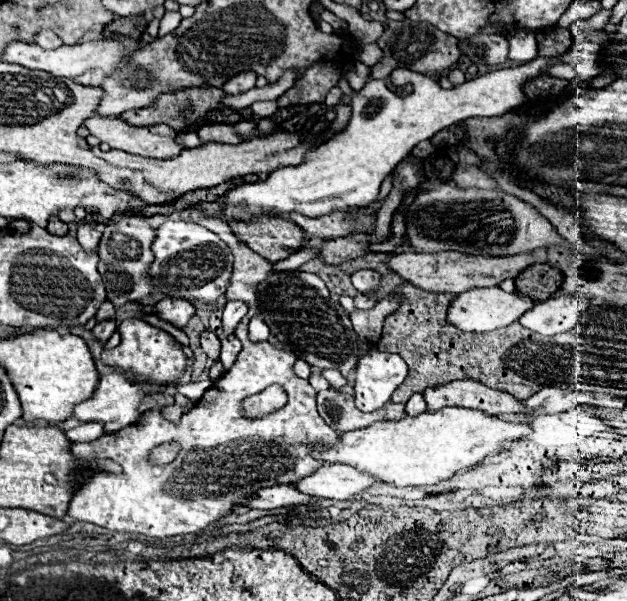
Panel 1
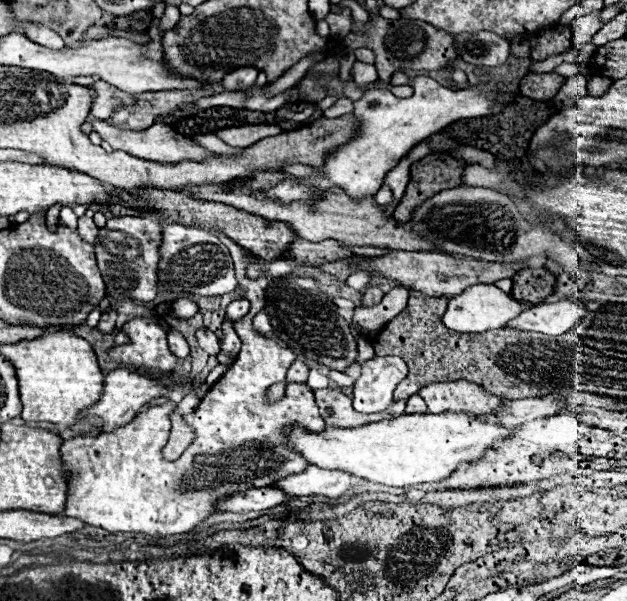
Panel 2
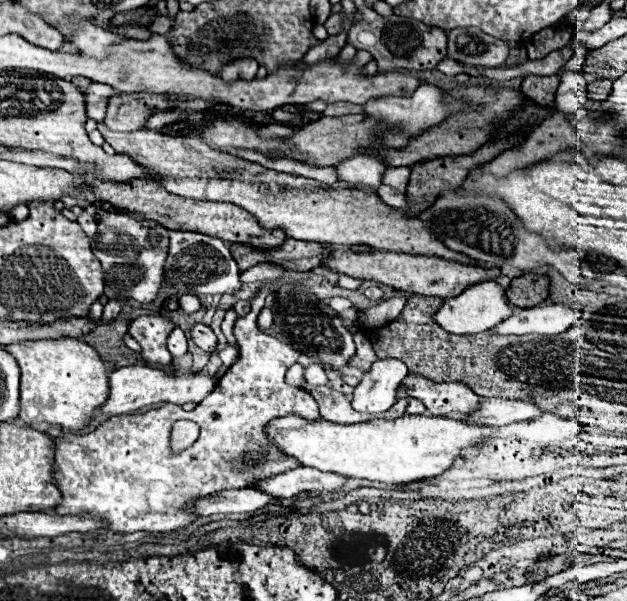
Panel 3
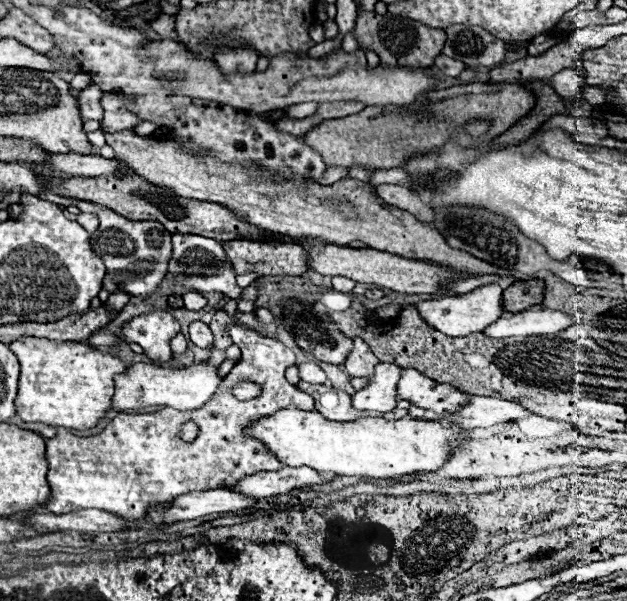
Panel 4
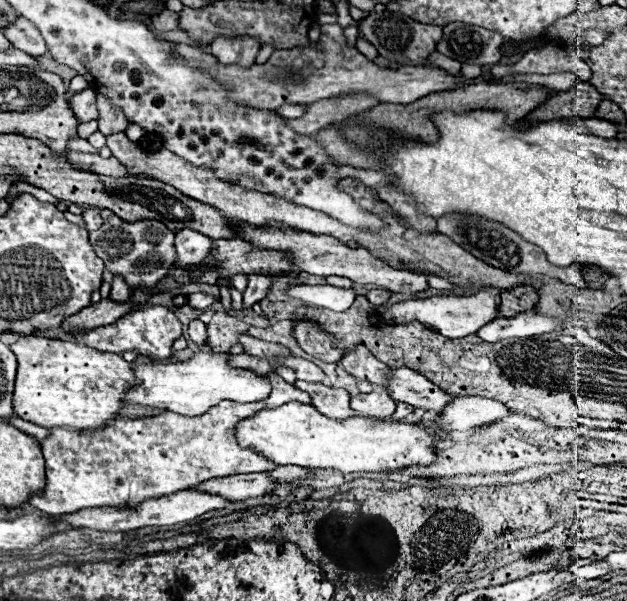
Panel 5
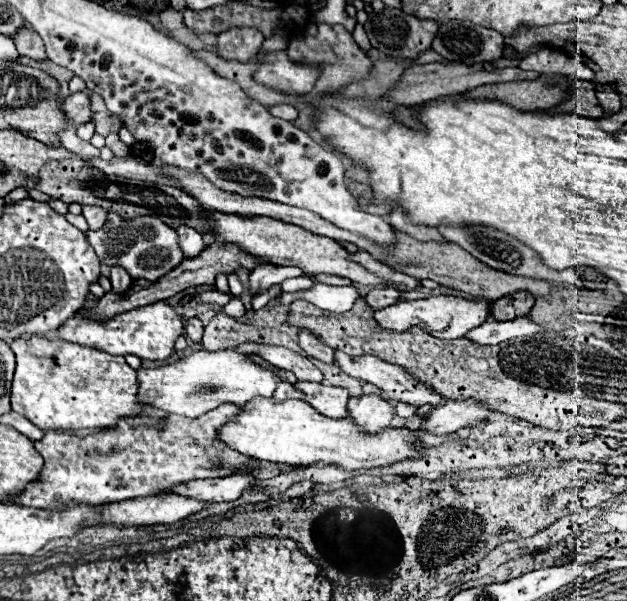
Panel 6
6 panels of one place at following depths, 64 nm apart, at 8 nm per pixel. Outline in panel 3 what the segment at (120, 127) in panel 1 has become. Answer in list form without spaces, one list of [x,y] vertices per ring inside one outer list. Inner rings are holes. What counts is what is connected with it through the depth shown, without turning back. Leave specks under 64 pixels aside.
[[[98,124],[100,134],[104,136],[104,140],[122,154],[128,154],[132,160],[136,160],[138,164],[154,170],[156,174],[162,176],[162,186],[178,196],[184,198],[194,198],[194,200],[208,200],[208,202],[230,202],[236,204],[240,208],[244,208],[246,212],[250,212],[252,216],[258,218],[260,226],[266,230],[274,230],[274,228],[282,228],[288,238],[294,240],[306,240],[306,242],[328,242],[328,244],[340,244],[340,246],[354,246],[354,244],[366,244],[372,246],[376,250],[390,250],[390,252],[406,252],[406,254],[426,254],[426,256],[440,256],[446,260],[456,260],[462,264],[478,264],[476,260],[468,258],[466,254],[458,254],[458,252],[450,252],[450,248],[446,248],[440,240],[436,240],[428,228],[424,228],[424,224],[418,218],[408,218],[404,216],[402,210],[392,210],[388,208],[384,202],[380,202],[380,198],[376,196],[374,190],[370,188],[350,188],[348,184],[342,182],[334,182],[332,186],[324,186],[316,180],[310,178],[302,178],[302,176],[292,176],[286,172],[276,172],[276,170],[268,170],[260,164],[212,150],[208,144],[204,144],[200,138],[184,138],[184,136],[168,136],[162,134],[158,130],[138,130],[138,132],[114,132],[108,130],[106,124]],[[226,170],[232,170],[232,174],[222,174]]]

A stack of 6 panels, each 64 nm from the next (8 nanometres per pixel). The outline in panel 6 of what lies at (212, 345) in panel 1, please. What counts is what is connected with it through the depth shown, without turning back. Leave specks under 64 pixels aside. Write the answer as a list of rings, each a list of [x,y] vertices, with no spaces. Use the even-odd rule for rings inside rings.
[[[198,318],[188,320],[188,324],[186,324],[186,334],[188,334],[190,340],[200,342],[200,340],[202,340],[202,332],[204,332],[204,324],[202,324]]]

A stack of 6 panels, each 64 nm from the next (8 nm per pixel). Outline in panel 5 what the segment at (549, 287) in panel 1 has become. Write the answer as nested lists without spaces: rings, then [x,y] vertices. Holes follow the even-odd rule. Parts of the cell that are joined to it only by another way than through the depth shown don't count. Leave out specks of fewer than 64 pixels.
[[[520,286],[520,288],[512,288],[510,292],[502,292],[500,298],[502,298],[500,316],[502,318],[512,318],[520,312],[532,310],[536,306],[540,294],[534,286]]]

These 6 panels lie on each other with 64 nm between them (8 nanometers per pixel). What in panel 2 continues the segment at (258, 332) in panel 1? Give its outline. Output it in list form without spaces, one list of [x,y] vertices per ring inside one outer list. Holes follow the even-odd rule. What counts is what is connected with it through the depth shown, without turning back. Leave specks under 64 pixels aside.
[[[258,312],[252,320],[252,328],[260,334],[260,336],[266,336],[272,328],[270,328],[270,322],[268,322],[268,314],[266,312]]]

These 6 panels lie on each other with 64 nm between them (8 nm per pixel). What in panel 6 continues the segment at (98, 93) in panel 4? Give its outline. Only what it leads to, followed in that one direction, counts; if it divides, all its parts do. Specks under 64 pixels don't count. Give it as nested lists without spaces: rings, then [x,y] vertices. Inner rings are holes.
[[[76,92],[76,94],[70,94],[68,98],[64,98],[62,110],[66,112],[66,116],[70,118],[70,122],[72,122],[74,126],[86,124],[86,122],[92,120],[90,96],[88,96],[86,92]]]

